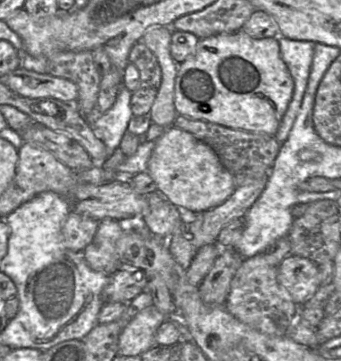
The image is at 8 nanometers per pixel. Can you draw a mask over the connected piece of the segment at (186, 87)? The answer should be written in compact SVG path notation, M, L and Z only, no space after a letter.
M239 30L199 40L194 53L178 65L174 105L178 115L190 119L275 136L293 90L278 38L255 39Z

